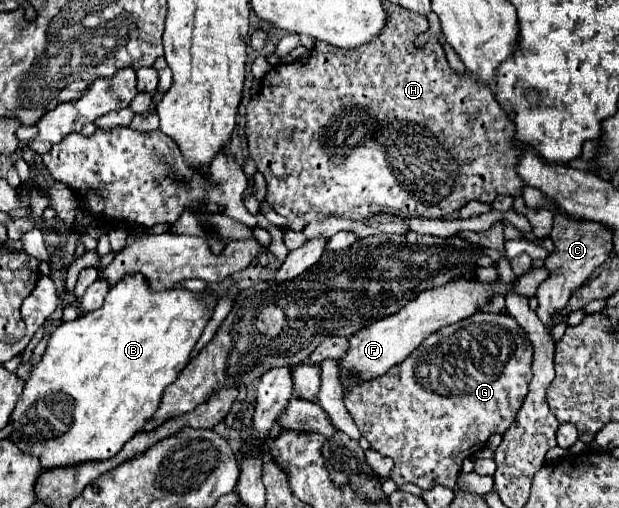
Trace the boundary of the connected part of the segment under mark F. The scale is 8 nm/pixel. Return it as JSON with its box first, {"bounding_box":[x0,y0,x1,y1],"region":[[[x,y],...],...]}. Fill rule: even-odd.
{"bounding_box":[339,266,551,382],"region":[[[545,266],[541,268],[529,268],[523,276],[519,276],[513,282],[503,282],[497,280],[495,284],[483,284],[475,278],[467,280],[467,278],[455,278],[445,286],[439,288],[431,288],[431,290],[423,290],[415,300],[407,302],[405,308],[401,308],[399,312],[395,312],[395,316],[385,316],[383,320],[377,320],[365,328],[361,328],[357,334],[353,334],[349,338],[349,352],[343,360],[339,360],[339,368],[341,368],[341,382],[347,382],[347,374],[355,372],[359,374],[361,380],[369,380],[375,376],[385,374],[391,366],[403,362],[429,334],[433,334],[435,330],[449,326],[449,324],[457,324],[469,316],[473,316],[475,312],[479,312],[481,306],[491,304],[491,300],[499,294],[507,294],[507,292],[519,292],[527,298],[533,298],[537,292],[537,286],[547,280],[551,272],[547,272]]]}

